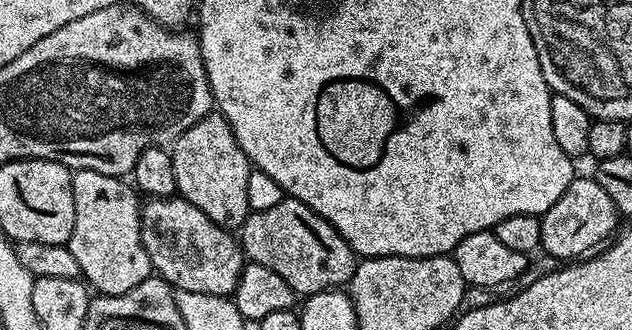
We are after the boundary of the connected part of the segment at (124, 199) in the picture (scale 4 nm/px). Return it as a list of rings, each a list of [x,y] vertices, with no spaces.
[[[72,171],[74,233],[70,233],[66,245],[74,253],[87,286],[100,295],[130,293],[134,285],[142,285],[153,274],[152,262],[142,245],[142,199],[124,183],[123,178],[106,173]]]

